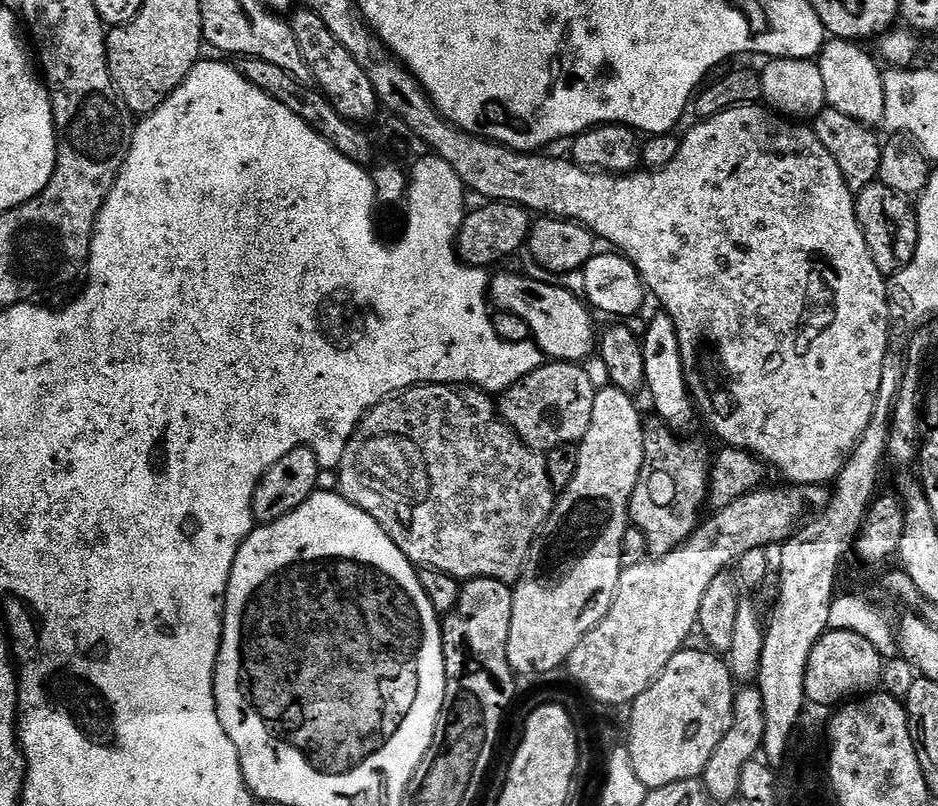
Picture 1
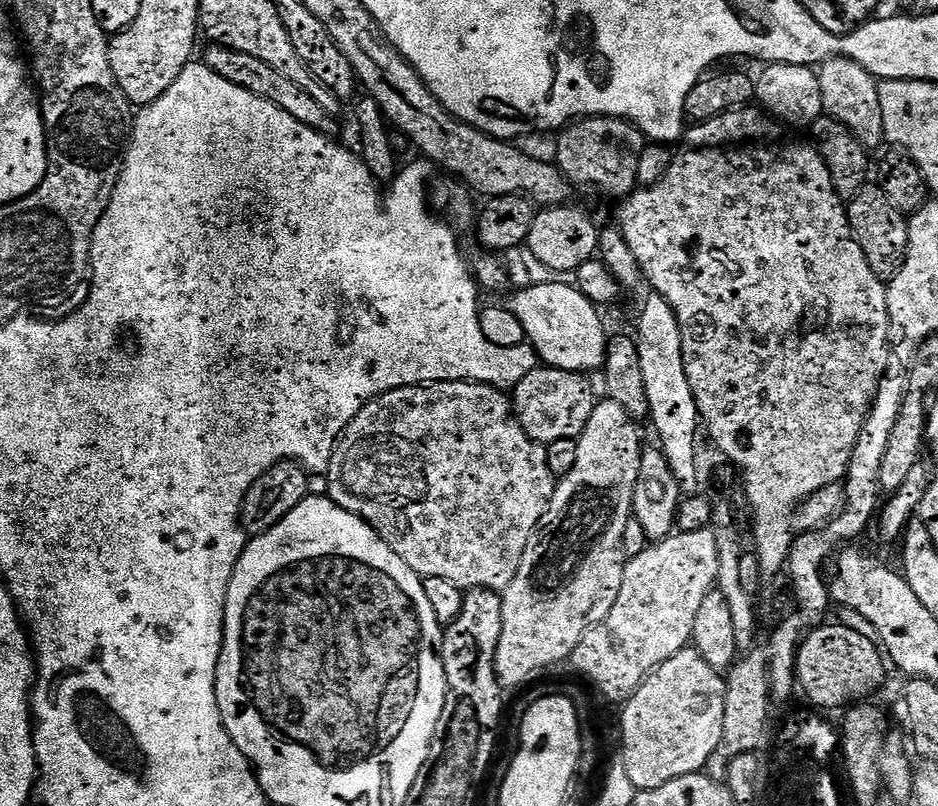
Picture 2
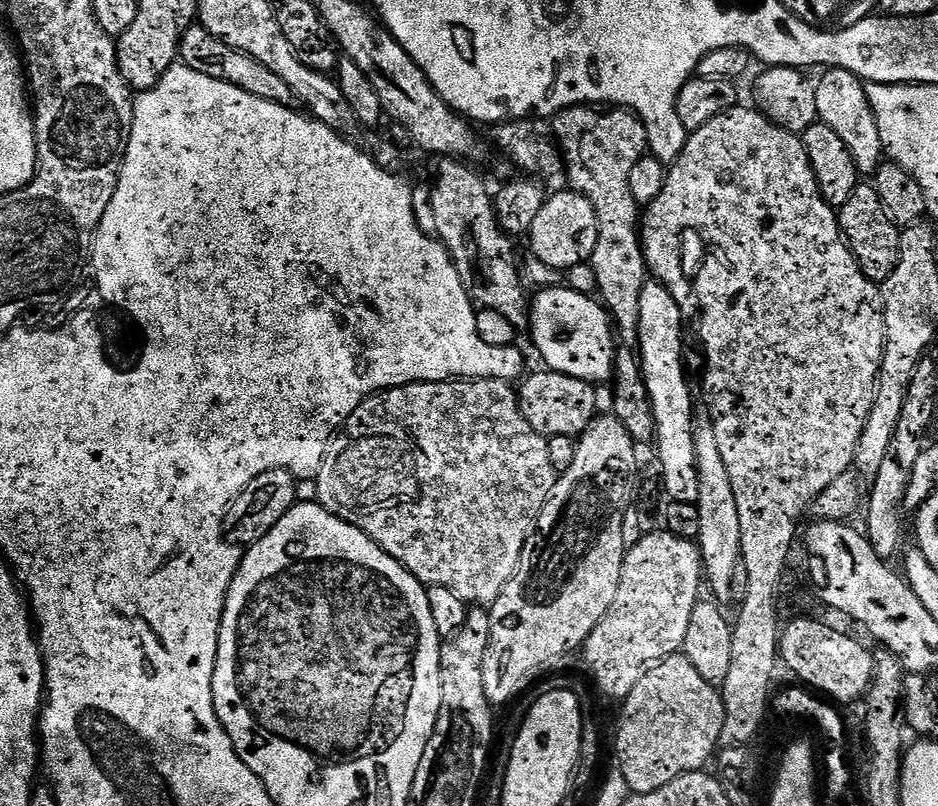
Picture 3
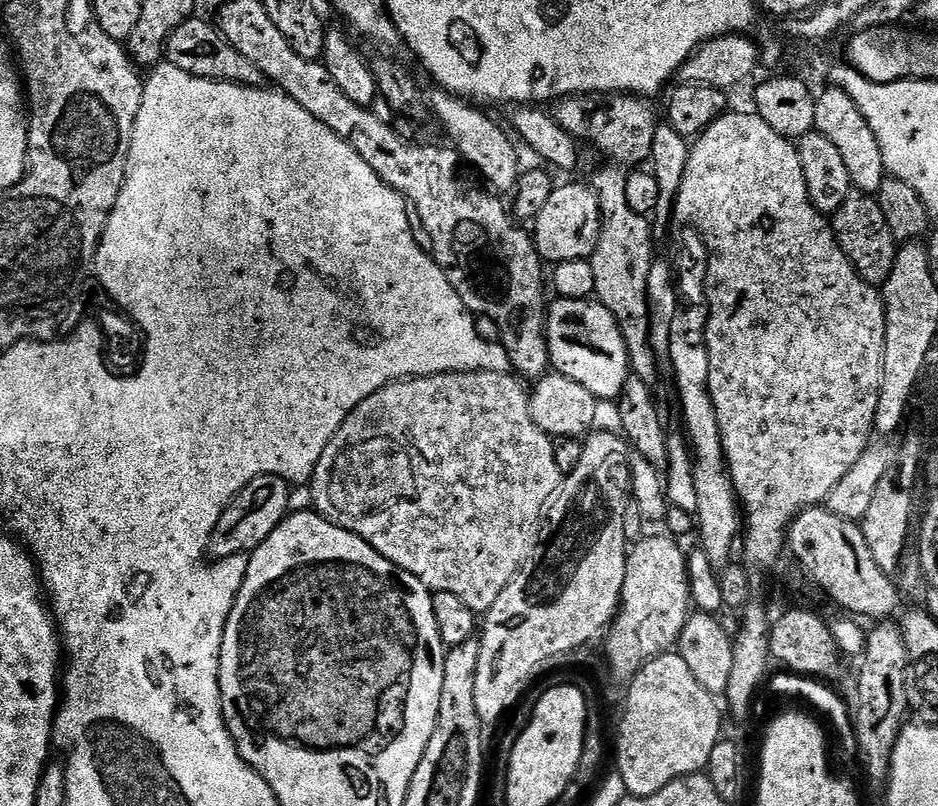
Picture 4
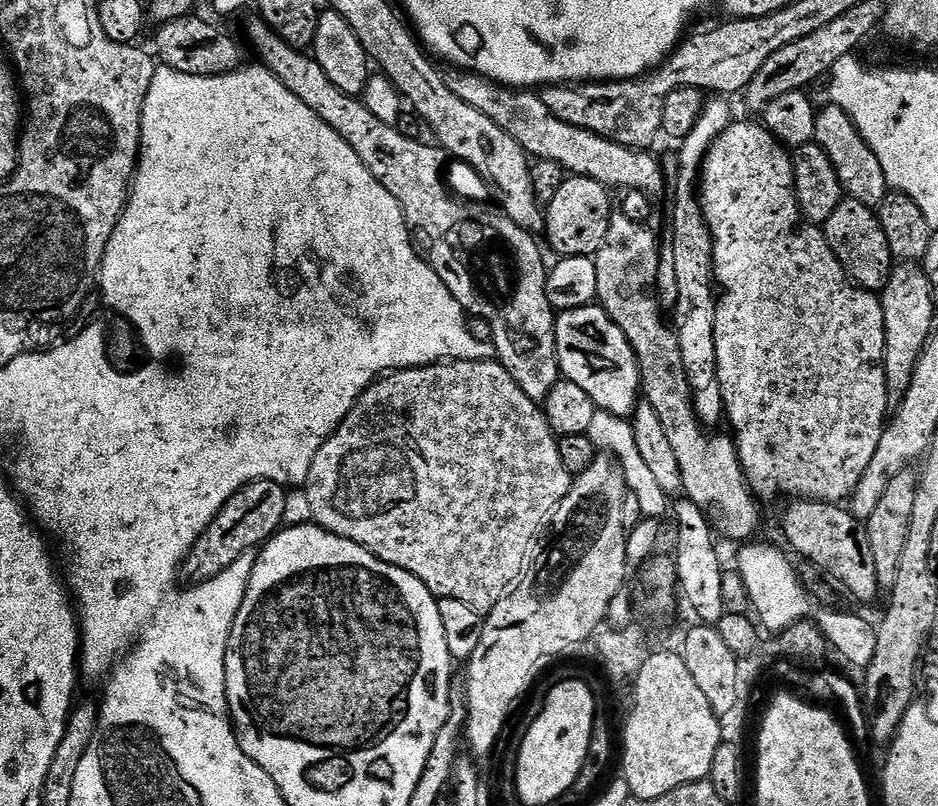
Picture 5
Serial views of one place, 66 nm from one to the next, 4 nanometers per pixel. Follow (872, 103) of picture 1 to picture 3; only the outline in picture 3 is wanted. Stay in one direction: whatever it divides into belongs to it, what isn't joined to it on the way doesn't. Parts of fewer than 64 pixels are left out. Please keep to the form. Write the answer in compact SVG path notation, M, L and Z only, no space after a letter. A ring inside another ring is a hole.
M841 68L827 69L821 76L824 77L815 81L816 101L818 102L816 115L819 123L830 126L830 130L835 130L841 135L842 142L846 142L846 148L850 150L861 177L875 177L885 155L878 134L878 122L874 118L874 110L868 101L868 89L865 81L850 74L850 70Z

